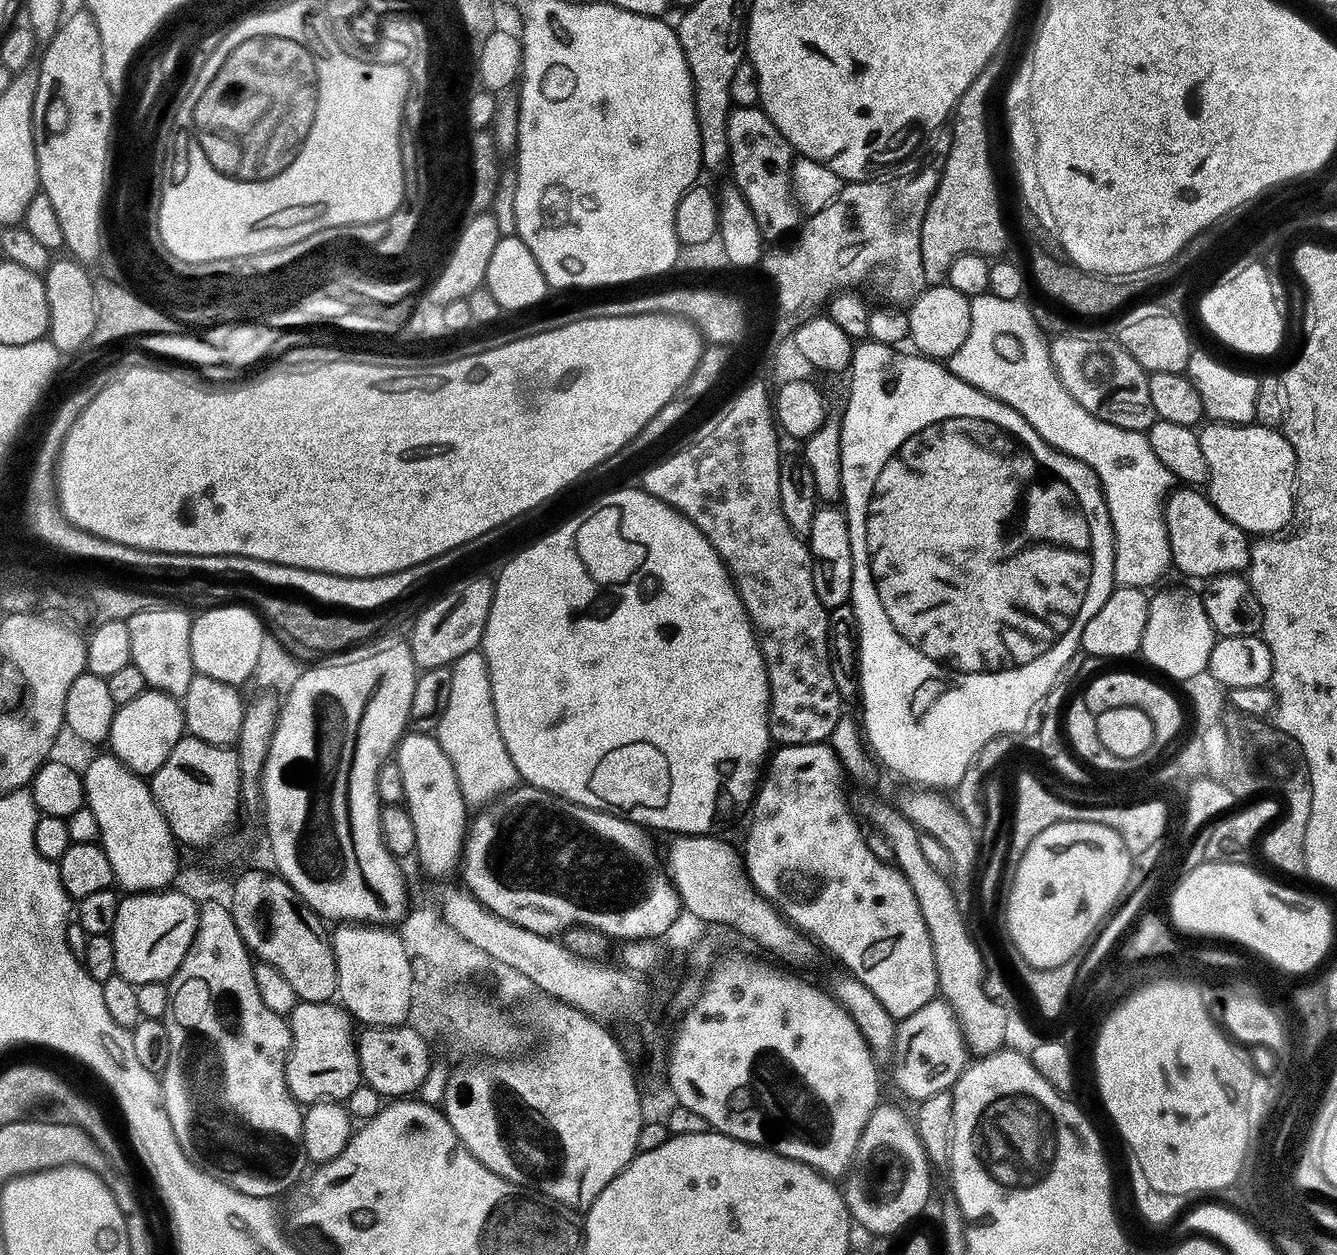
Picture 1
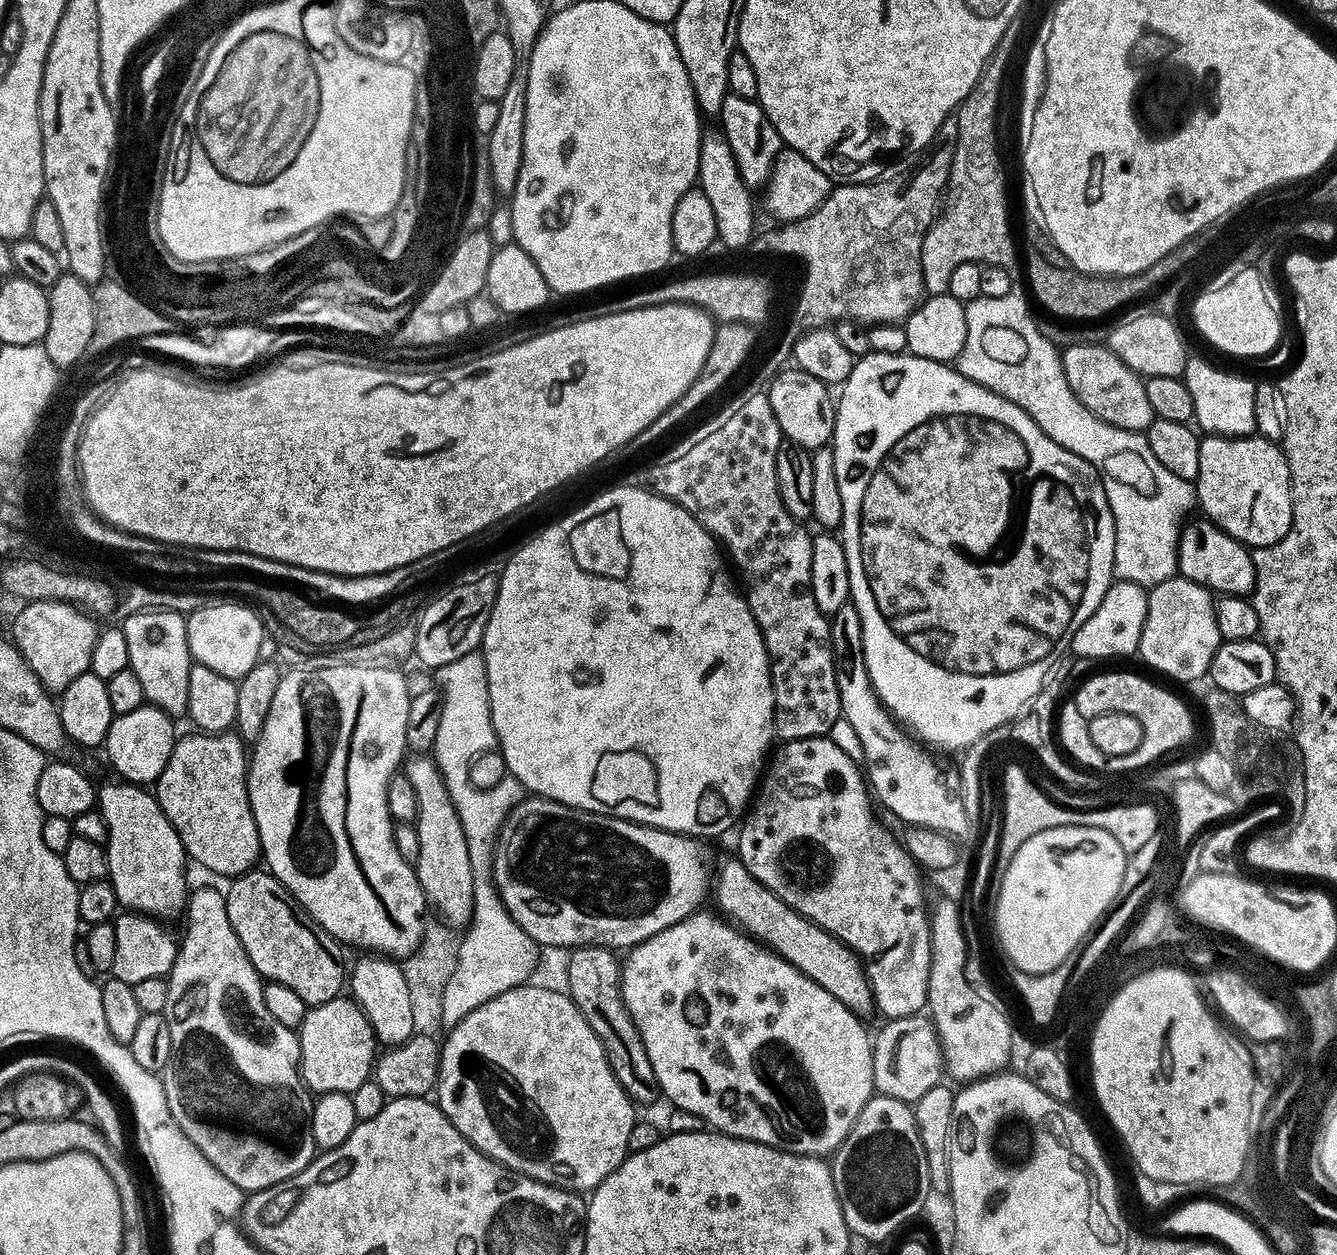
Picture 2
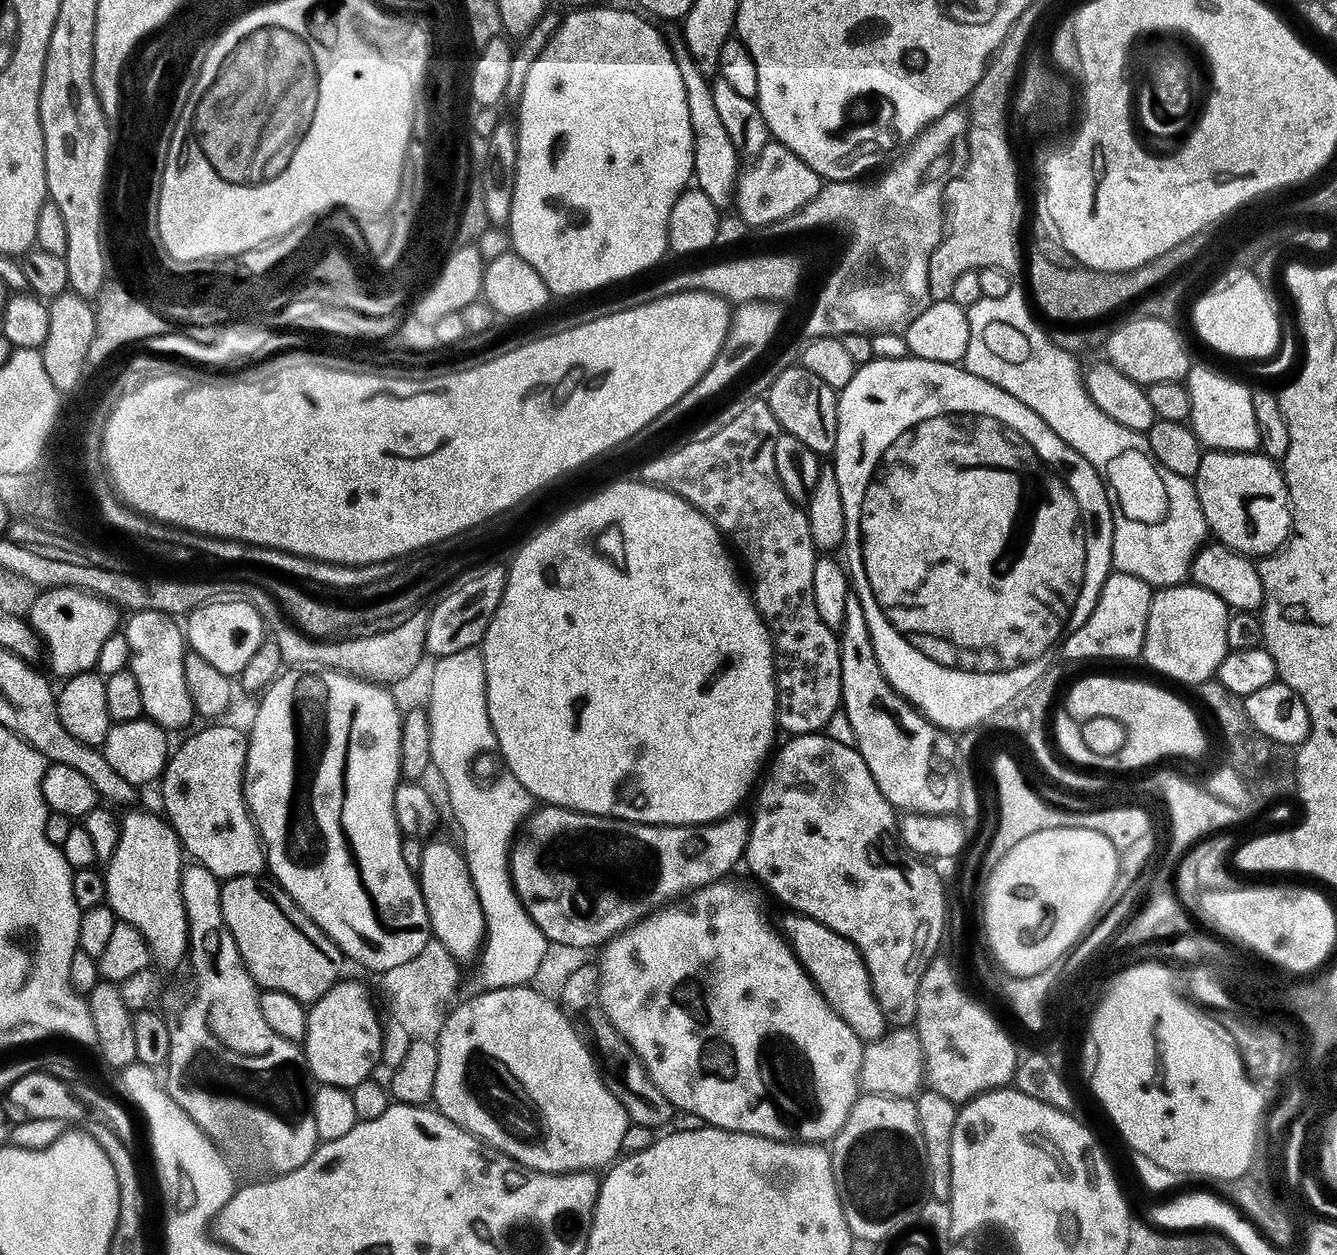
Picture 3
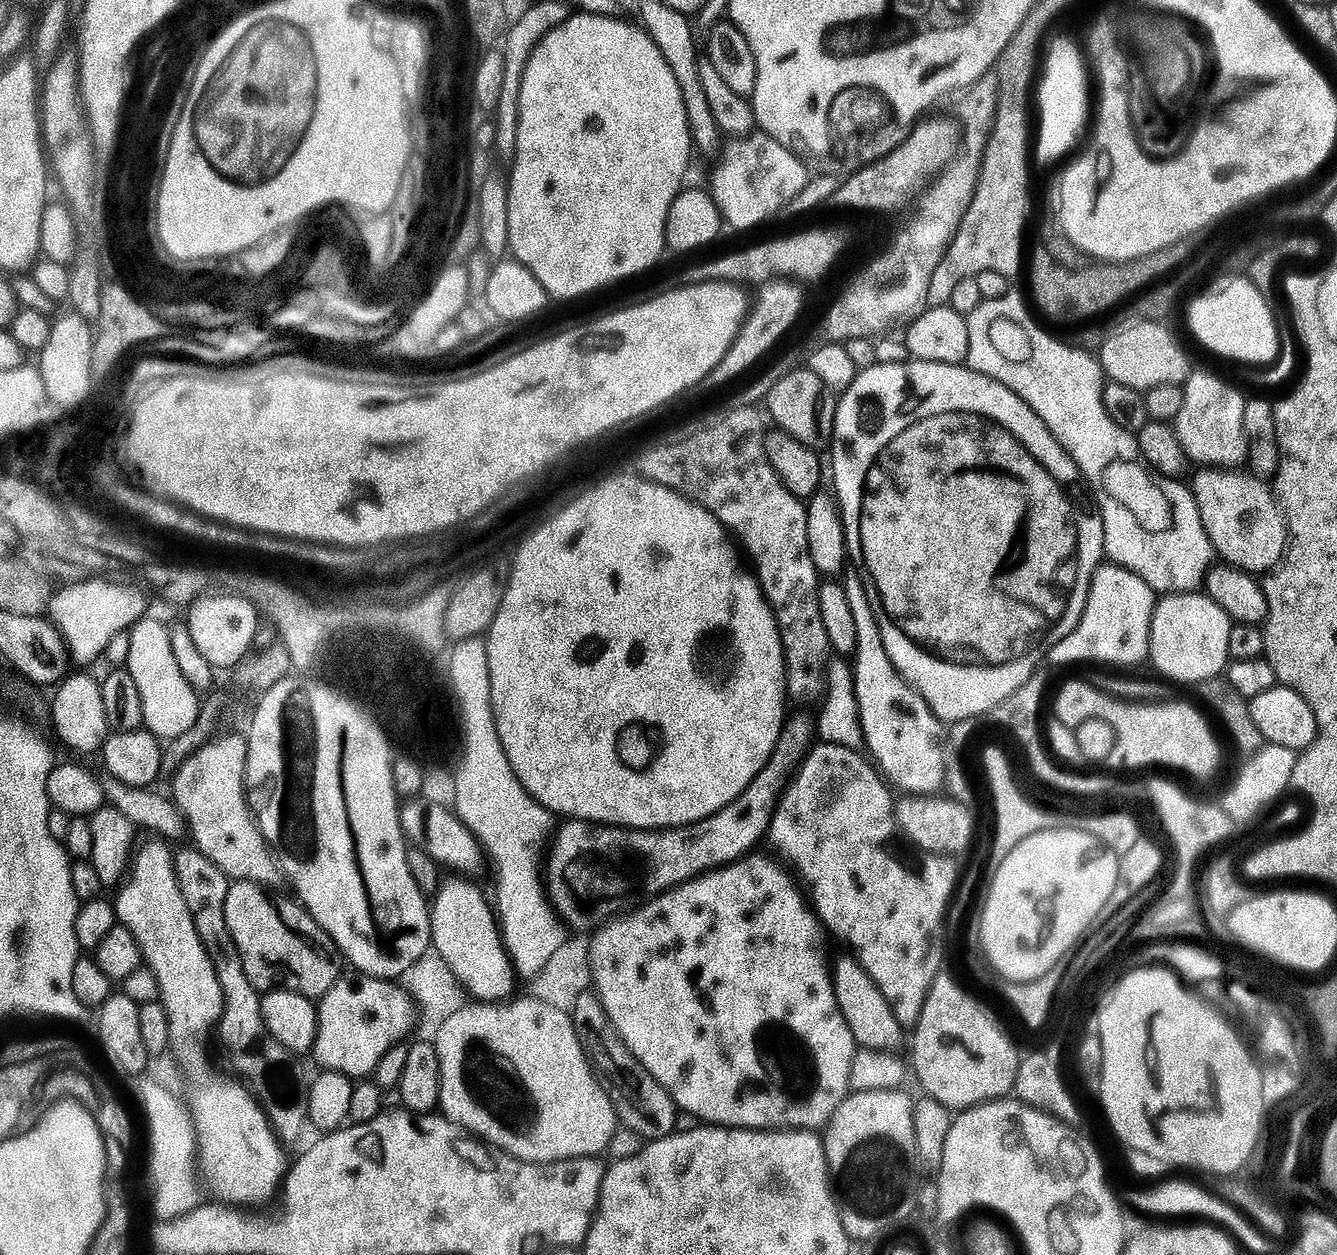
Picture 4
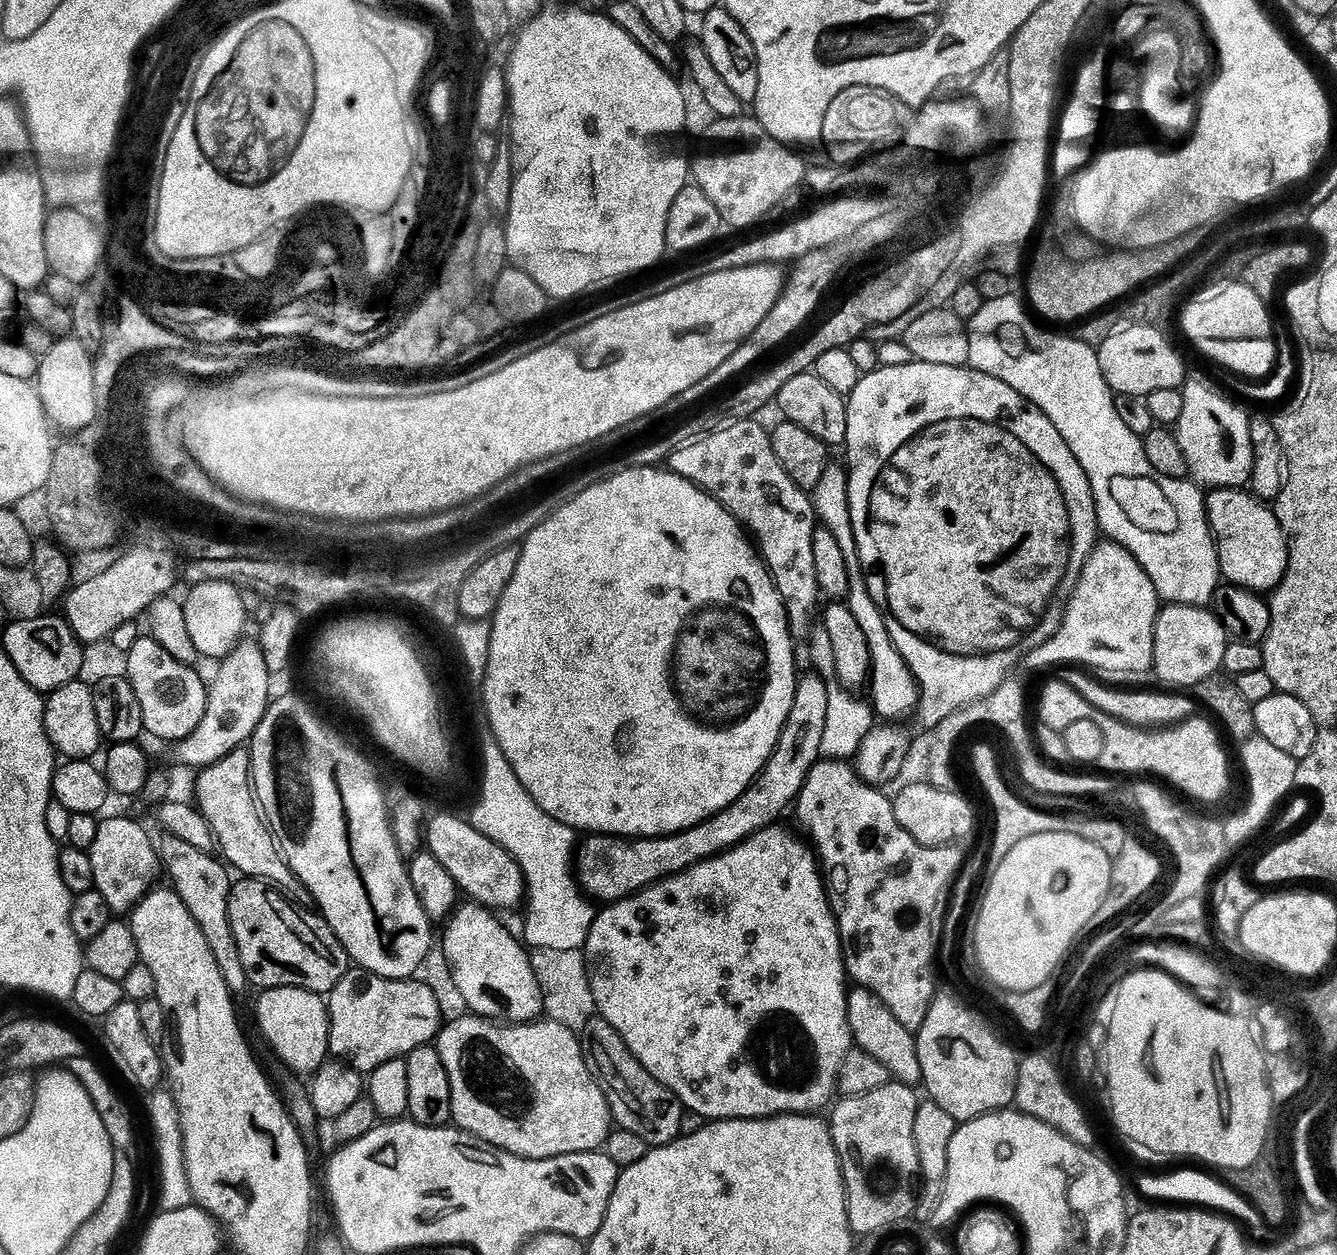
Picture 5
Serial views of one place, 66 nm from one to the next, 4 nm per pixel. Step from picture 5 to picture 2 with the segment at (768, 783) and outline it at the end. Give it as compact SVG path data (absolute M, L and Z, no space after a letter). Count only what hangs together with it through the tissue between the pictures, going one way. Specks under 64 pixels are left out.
M529 795L527 799L516 804L509 810L508 817L503 822L499 832L499 843L504 843L504 861L497 863L494 868L496 891L506 910L511 914L514 922L533 940L537 946L545 949L583 948L585 946L630 946L641 940L648 940L654 934L661 933L672 925L684 920L701 909L706 894L710 892L712 876L708 874L709 858L706 857L705 844L699 837L682 835L679 832L664 831L661 828L650 827L648 824L634 823L632 820L618 819L597 812L587 812L581 808L571 808L559 804L557 800L548 800L544 796Z

